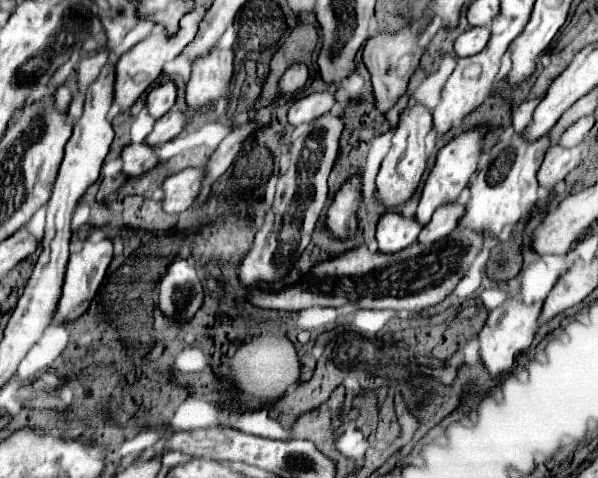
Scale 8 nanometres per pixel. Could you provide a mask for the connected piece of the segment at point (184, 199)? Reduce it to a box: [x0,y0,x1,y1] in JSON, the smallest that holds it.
[161,169,203,213]

